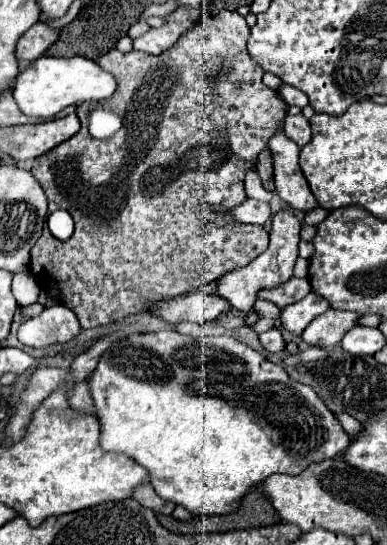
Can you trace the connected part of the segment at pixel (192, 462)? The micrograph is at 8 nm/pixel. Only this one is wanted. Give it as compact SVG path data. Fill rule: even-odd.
M162 330L162 332L146 332L146 334L130 334L120 342L114 342L102 356L92 372L92 378L88 378L92 402L96 408L96 418L100 422L100 444L104 450L110 452L122 452L132 456L140 466L144 466L150 472L150 482L154 490L164 496L166 500L174 504L186 506L192 514L228 514L236 508L236 500L242 498L250 488L258 482L262 482L266 476L274 472L286 472L286 474L300 474L306 470L312 462L322 462L328 458L334 458L342 454L344 448L350 444L350 436L344 432L336 416L326 408L322 398L308 386L292 380L286 370L270 360L266 360L262 354L252 350L250 346L234 340L232 336L214 336L214 338L192 338L184 336L176 330Z

